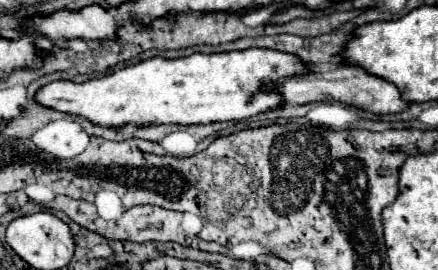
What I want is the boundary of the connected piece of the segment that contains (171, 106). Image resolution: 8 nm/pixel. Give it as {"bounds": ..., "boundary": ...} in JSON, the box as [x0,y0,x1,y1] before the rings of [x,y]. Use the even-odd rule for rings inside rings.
{"bounds":[34,49,304,127],"boundary":[[[244,49],[212,55],[194,53],[180,59],[152,57],[84,83],[52,81],[38,89],[34,99],[42,107],[78,115],[102,127],[238,121],[280,107],[282,99],[272,91],[272,83],[286,75],[300,73],[304,73],[300,59],[272,49]]]}

